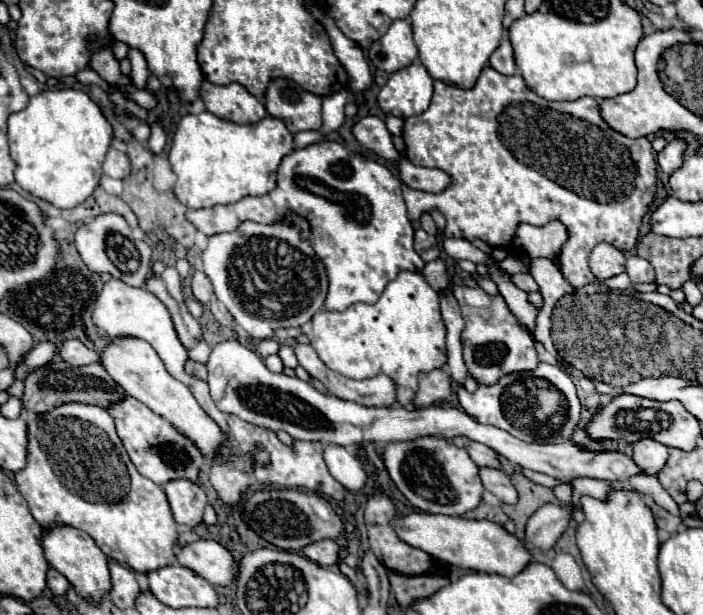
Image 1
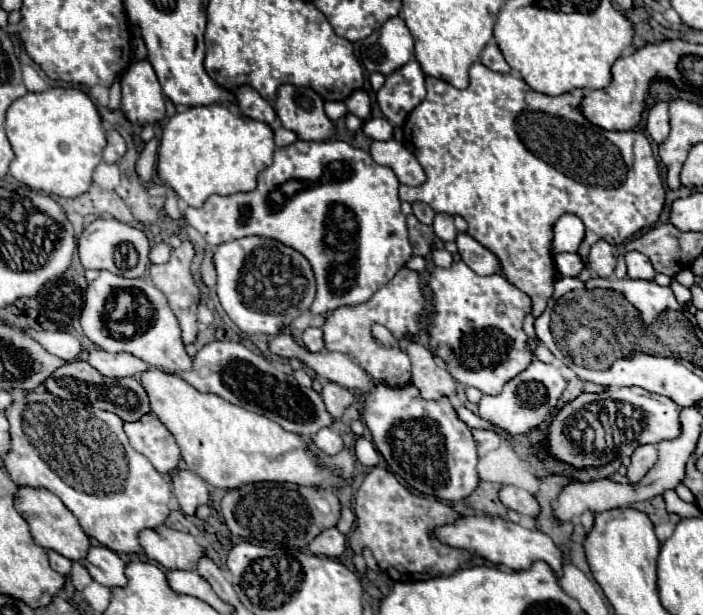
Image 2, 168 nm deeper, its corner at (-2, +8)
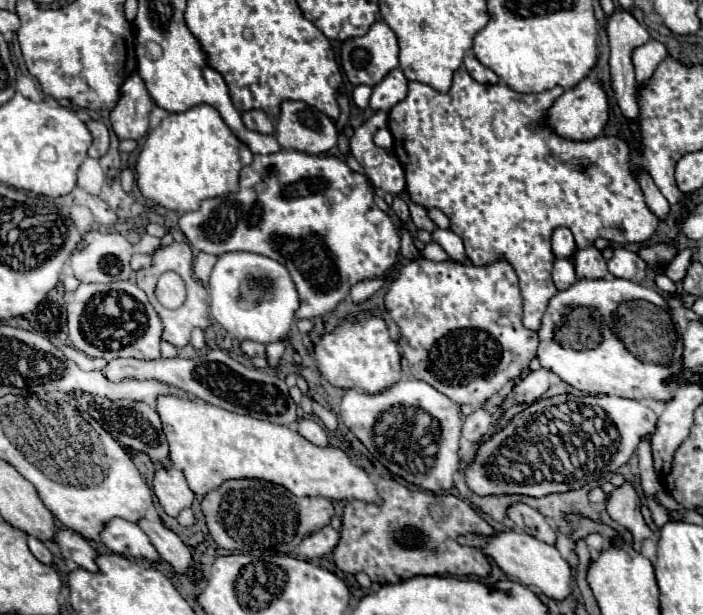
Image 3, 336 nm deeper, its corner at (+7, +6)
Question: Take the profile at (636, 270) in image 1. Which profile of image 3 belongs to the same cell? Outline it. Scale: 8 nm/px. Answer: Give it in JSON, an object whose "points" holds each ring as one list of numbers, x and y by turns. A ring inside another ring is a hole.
{"points":[[615,249,613,257,609,259,607,265,615,277,629,279,633,283,641,283,645,279,645,269,647,269,645,261,629,249]]}

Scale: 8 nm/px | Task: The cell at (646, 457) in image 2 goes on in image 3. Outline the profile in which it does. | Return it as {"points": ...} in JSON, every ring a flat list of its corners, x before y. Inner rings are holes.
{"points":[[625,481,621,487,617,487,609,501,607,501,607,513,611,519,621,523,623,527,629,529,635,547,639,547,641,539,645,537,655,537,655,533,645,525,643,515,641,515,641,499,635,491,633,481]]}

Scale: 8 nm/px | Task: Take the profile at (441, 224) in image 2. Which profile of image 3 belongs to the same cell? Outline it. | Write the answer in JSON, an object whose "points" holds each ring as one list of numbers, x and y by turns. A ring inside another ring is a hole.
{"points":[[405,199,405,201,409,203,409,211,411,211,411,219,413,219,413,223,415,223,419,229,425,229,425,231,433,233,433,231,435,231,435,223,429,219,427,211,425,211,423,207,419,207,419,205,411,203,409,199]]}

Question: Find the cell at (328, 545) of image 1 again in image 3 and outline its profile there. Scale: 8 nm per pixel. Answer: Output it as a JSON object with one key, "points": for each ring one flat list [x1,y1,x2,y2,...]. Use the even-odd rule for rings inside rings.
{"points":[[323,527,321,531,315,531,313,535,305,537,299,545,299,553,305,559,313,559,313,557,323,557,327,553,331,553,335,549,339,541,339,531,335,531,333,527]]}

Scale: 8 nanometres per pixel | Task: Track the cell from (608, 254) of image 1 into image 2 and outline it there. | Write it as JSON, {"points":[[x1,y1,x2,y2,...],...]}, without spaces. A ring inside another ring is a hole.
{"points":[[598,241,590,249,586,265,598,277,610,277,614,273,614,267,616,267,616,257,618,257,618,247,616,245,610,245,606,241]]}

